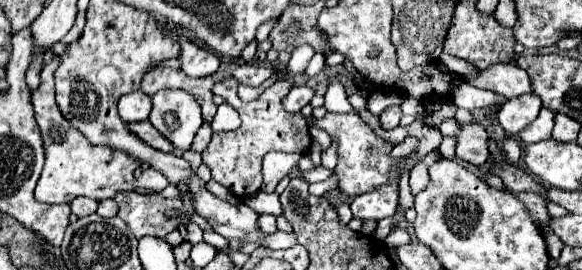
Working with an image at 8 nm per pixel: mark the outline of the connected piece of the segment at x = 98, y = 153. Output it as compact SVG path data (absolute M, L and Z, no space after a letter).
M54 55L48 65L42 67L40 73L40 87L32 93L32 105L34 105L34 119L40 127L44 149L46 149L46 163L42 169L42 175L36 185L36 199L42 203L70 203L72 199L84 195L92 197L96 201L112 199L116 191L162 191L170 185L166 175L146 169L140 179L136 179L134 171L141 166L141 161L122 151L104 149L100 145L90 145L60 113L56 101L54 101L54 71L60 67L62 57Z

